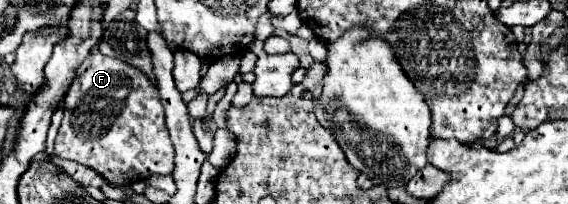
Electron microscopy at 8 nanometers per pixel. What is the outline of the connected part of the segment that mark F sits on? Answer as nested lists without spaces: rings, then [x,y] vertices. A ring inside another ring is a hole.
[[[99,51],[89,53],[77,67],[71,89],[65,95],[55,151],[63,159],[95,169],[109,183],[121,187],[157,173],[173,173],[173,145],[153,81],[123,59],[107,57]]]

